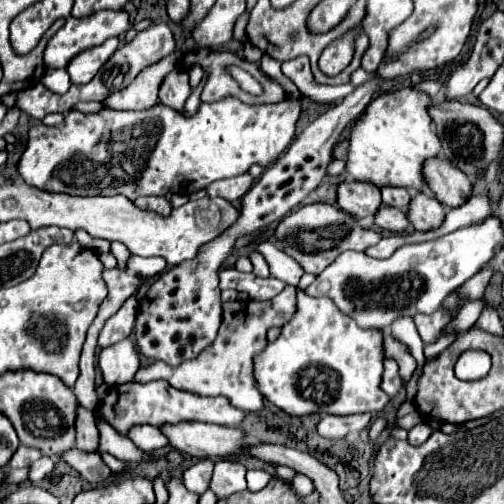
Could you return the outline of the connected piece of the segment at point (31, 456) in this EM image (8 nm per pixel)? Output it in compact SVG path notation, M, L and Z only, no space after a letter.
M20 446L20 448L14 452L14 456L12 456L12 460L10 460L8 464L10 464L10 468L28 468L28 466L30 466L32 462L36 462L40 456L42 456L40 450L28 448L28 446Z

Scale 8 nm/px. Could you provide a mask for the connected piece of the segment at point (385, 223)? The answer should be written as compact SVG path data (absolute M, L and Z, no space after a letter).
M382 206L374 220L376 220L376 226L390 230L390 232L406 232L410 228L406 214L396 208L388 208L388 206Z

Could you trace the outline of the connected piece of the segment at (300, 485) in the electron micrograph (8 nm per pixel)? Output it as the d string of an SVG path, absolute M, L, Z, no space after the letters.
M298 474L294 480L292 480L292 488L300 494L300 496L310 496L314 492L314 484L308 476L304 474Z

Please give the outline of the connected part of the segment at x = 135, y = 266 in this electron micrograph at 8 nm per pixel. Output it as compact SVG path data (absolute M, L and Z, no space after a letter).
M132 255L127 261L128 272L145 278L150 278L156 276L156 274L160 274L164 268L166 268L166 262L162 260L162 257L144 258Z

